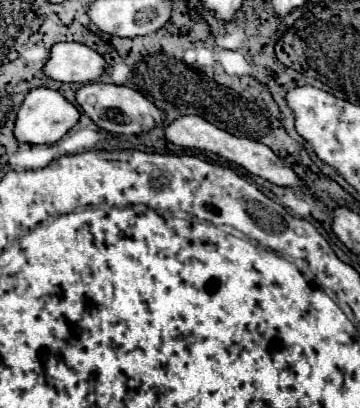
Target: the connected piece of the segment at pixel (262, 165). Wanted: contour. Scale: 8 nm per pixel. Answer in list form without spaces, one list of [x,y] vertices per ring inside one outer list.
[[[186,115],[186,117],[178,117],[176,121],[172,121],[166,129],[164,129],[164,137],[166,141],[174,143],[174,145],[180,145],[180,147],[188,147],[188,149],[198,149],[198,151],[208,151],[208,153],[216,153],[220,157],[224,157],[226,161],[232,161],[232,163],[238,163],[240,167],[244,167],[248,173],[252,175],[258,175],[266,181],[272,181],[276,185],[300,185],[300,179],[296,177],[296,173],[286,167],[274,153],[272,149],[268,149],[266,145],[258,143],[258,141],[252,141],[252,139],[246,139],[246,137],[234,137],[218,127],[214,127],[212,123],[204,121],[202,117],[196,117],[196,115]]]

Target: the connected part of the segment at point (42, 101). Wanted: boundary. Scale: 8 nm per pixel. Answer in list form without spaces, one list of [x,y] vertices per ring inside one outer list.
[[[44,87],[32,89],[16,113],[14,137],[18,143],[30,143],[30,145],[56,143],[70,131],[70,127],[78,123],[78,117],[80,117],[78,109],[72,103],[68,103],[58,91],[44,89]]]

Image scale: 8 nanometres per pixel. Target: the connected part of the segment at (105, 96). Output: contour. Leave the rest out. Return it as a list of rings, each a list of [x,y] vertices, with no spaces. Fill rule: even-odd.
[[[88,83],[76,91],[76,103],[82,111],[104,131],[118,133],[118,135],[138,135],[154,129],[160,125],[162,113],[138,91],[122,87],[122,85],[106,85],[106,83]]]

